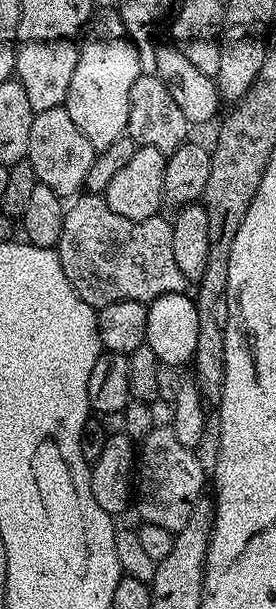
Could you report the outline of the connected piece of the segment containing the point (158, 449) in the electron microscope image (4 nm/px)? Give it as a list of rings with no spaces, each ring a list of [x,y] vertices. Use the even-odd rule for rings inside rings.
[[[154,426],[150,434],[138,448],[138,479],[134,484],[134,508],[140,511],[140,520],[146,524],[158,526],[162,532],[178,533],[190,519],[194,506],[205,495],[204,464],[196,457],[197,453],[191,448],[182,446],[170,426]]]

